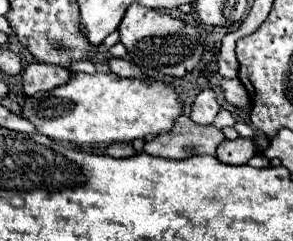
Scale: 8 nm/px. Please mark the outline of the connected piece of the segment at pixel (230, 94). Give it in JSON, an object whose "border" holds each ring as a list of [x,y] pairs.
{"border":[[[214,74],[210,78],[210,86],[220,86],[224,90],[224,98],[226,102],[230,102],[234,108],[238,110],[246,110],[246,106],[250,106],[250,98],[248,98],[248,92],[244,90],[242,82],[238,78],[222,78],[220,74]]]}

